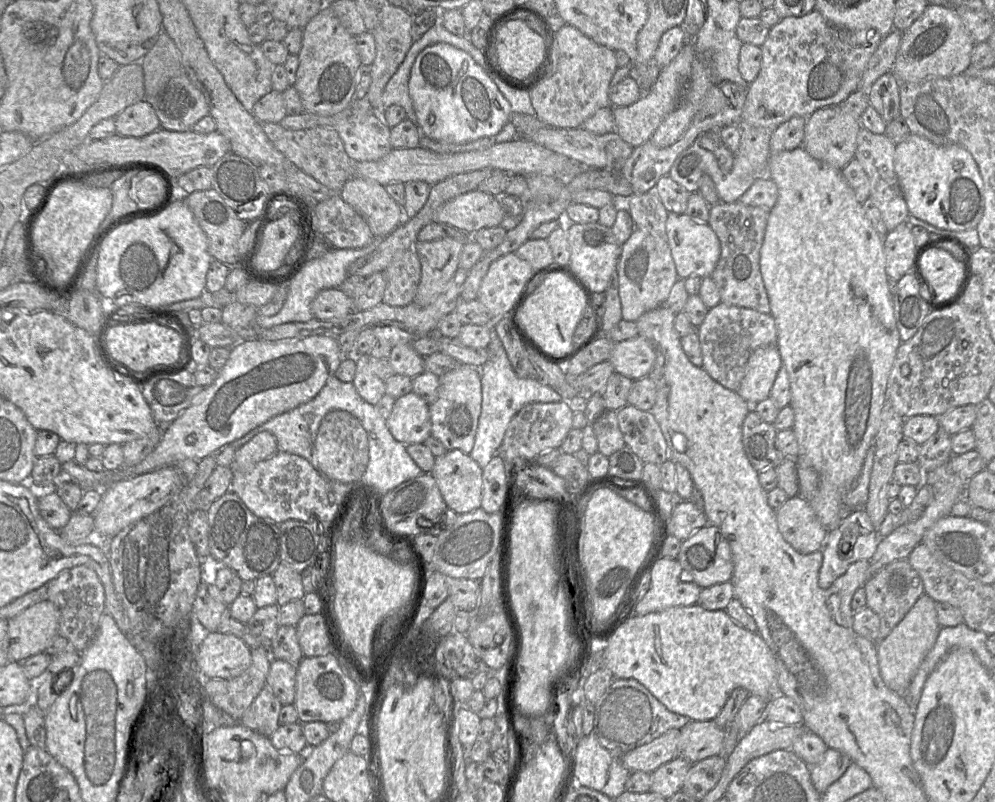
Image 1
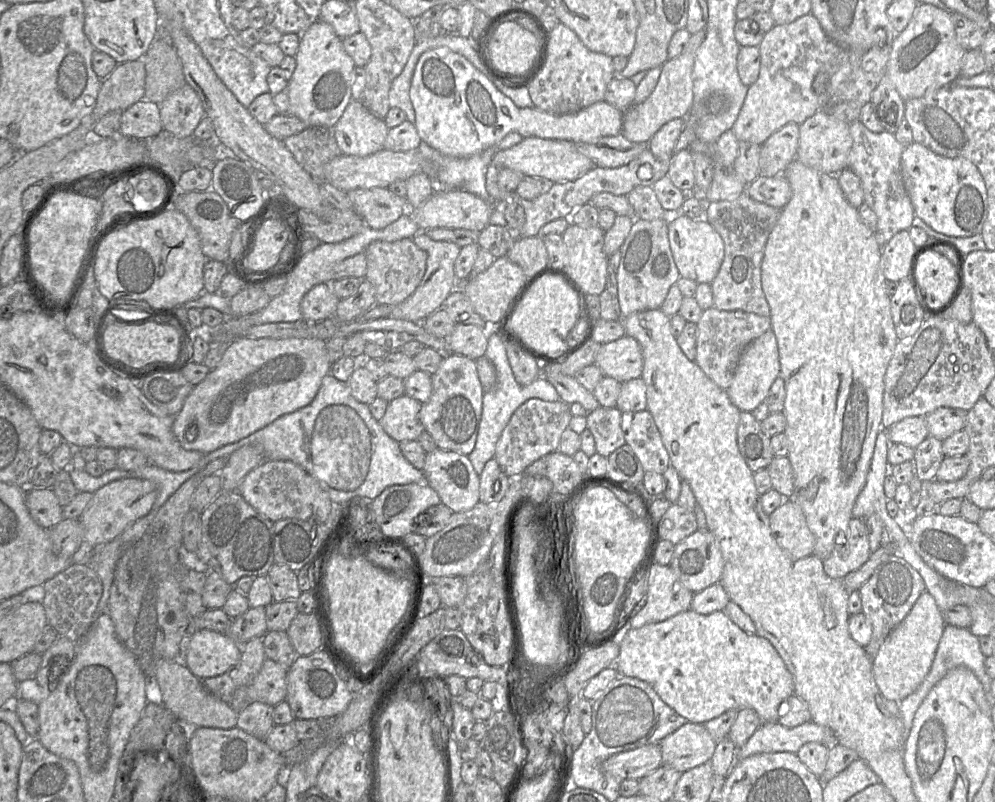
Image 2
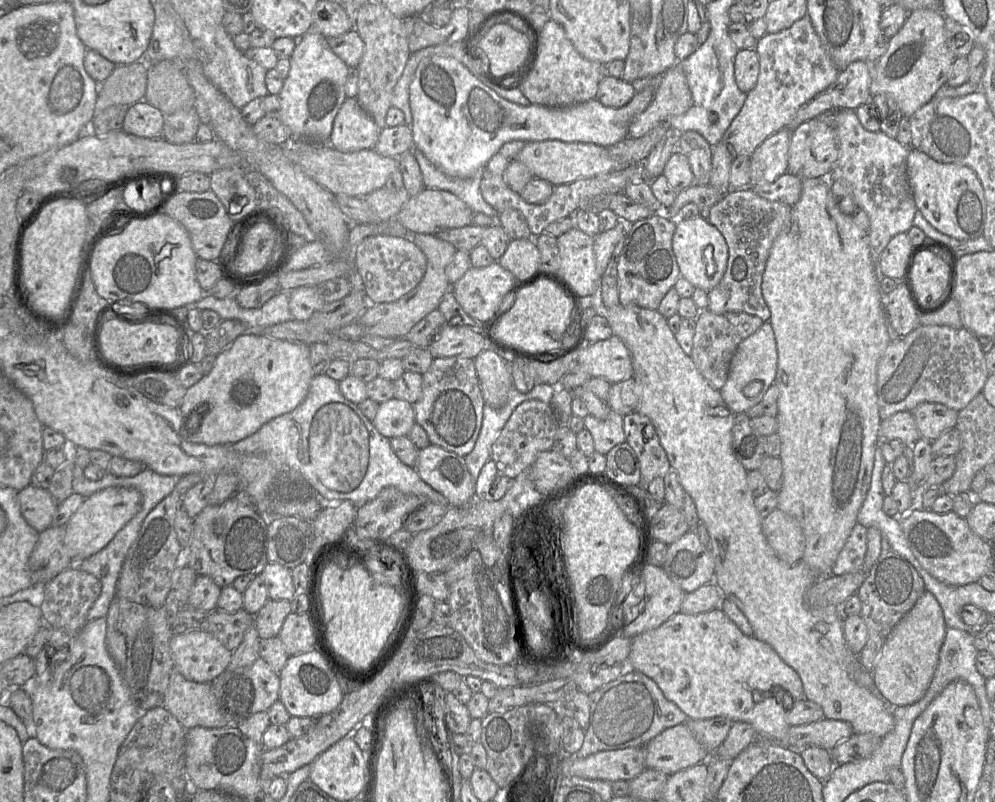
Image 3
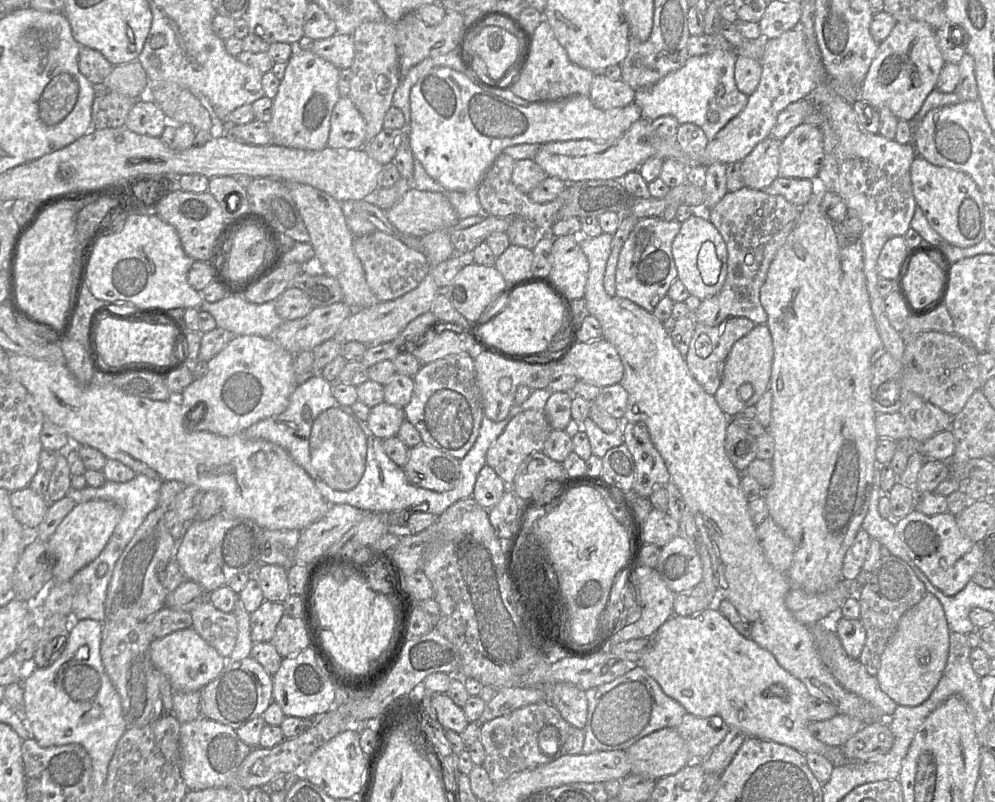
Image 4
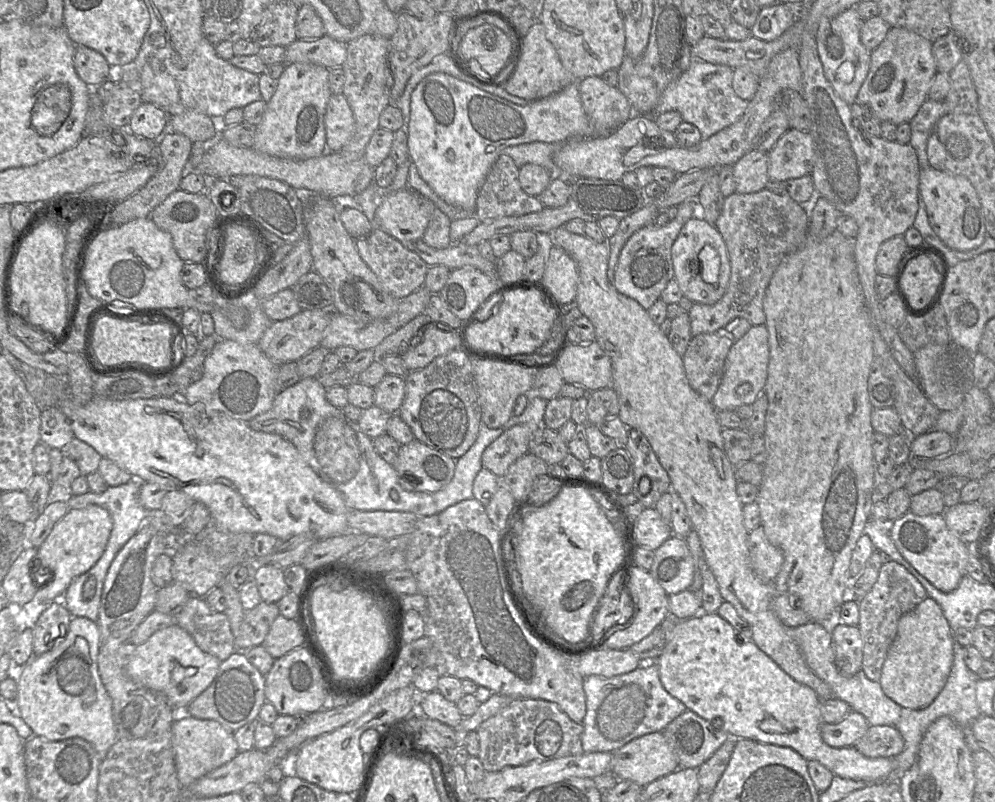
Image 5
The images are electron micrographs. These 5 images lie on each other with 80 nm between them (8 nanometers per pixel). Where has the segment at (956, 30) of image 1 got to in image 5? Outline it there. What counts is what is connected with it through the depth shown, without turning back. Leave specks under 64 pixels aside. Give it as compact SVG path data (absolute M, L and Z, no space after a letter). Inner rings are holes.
M891 27L884 40L871 52L870 69L856 101L868 106L881 122L889 121L896 126L910 123L928 98L937 73L932 44L911 30Z

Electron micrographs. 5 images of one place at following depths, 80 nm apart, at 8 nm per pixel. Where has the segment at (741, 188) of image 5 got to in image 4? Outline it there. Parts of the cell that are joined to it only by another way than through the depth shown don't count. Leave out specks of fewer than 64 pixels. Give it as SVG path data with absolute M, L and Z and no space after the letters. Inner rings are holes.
M769 136L741 161L745 187L763 190L779 177L781 141Z

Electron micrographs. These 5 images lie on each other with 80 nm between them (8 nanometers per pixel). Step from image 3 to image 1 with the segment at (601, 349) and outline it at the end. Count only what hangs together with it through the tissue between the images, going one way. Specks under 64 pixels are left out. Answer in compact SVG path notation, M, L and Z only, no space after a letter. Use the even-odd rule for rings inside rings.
M643 336L615 343L608 360L616 373L633 381L648 376L656 354L651 343Z

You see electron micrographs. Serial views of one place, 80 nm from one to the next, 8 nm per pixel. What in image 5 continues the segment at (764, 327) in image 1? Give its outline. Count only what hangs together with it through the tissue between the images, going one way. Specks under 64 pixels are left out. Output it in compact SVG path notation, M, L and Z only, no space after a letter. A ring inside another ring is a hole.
M735 318L716 332L692 336L682 359L687 380L695 392L708 401L712 400L720 383L730 347L751 327L751 323L746 319Z

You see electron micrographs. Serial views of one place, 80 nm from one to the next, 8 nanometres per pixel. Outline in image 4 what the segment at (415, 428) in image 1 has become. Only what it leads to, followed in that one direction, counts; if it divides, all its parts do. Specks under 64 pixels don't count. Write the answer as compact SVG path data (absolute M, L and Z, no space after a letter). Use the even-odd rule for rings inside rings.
M382 402L370 409L366 423L376 437L387 439L397 436L404 420L403 408Z

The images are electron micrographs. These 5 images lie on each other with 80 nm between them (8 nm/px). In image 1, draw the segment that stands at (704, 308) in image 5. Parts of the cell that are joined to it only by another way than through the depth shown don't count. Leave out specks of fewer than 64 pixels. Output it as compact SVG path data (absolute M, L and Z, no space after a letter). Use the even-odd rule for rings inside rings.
M739 201L718 202L710 207L708 224L716 233L721 245L720 258L711 277L719 290L722 303L750 308L764 314L771 313L759 264L769 210L764 207L747 206Z

